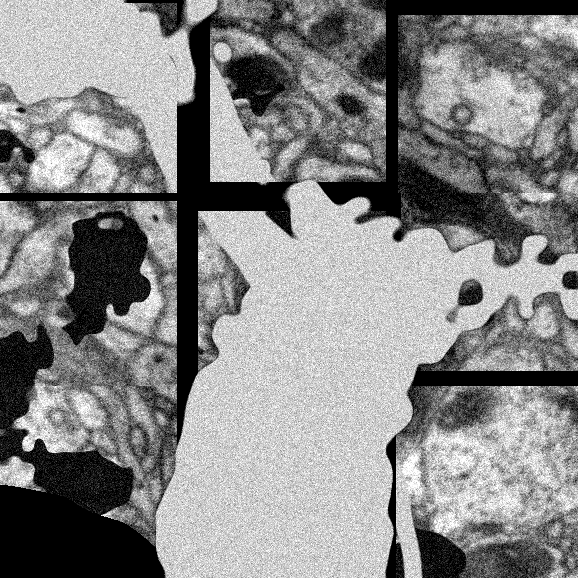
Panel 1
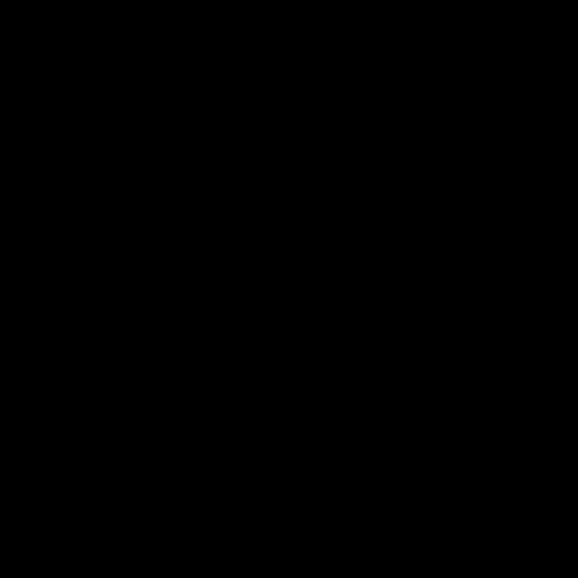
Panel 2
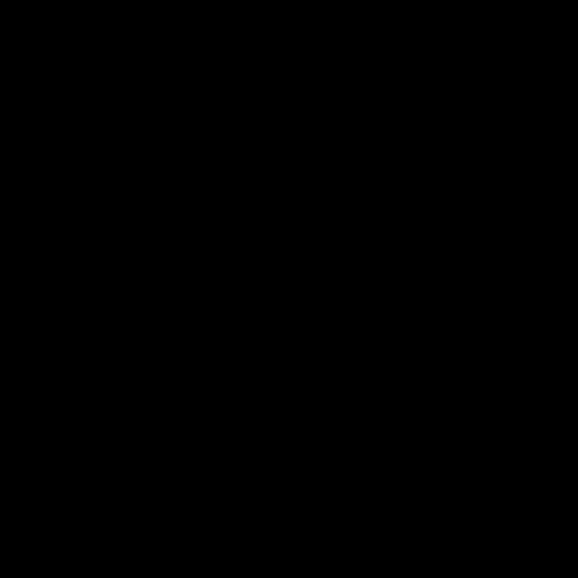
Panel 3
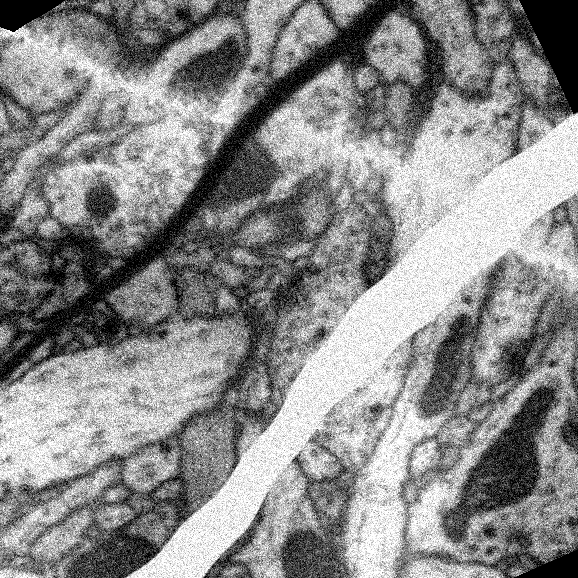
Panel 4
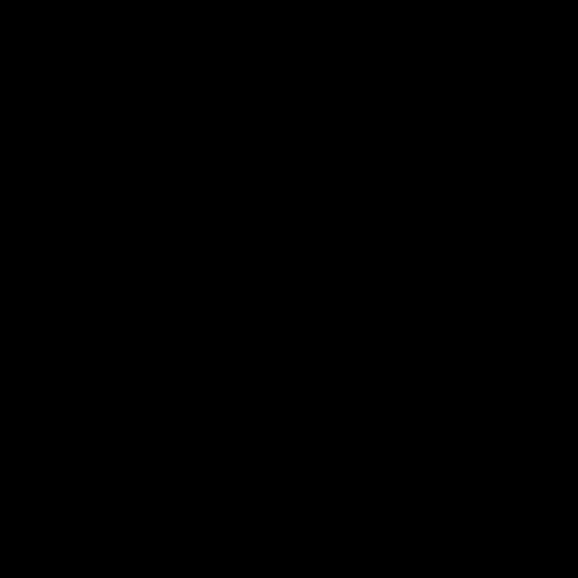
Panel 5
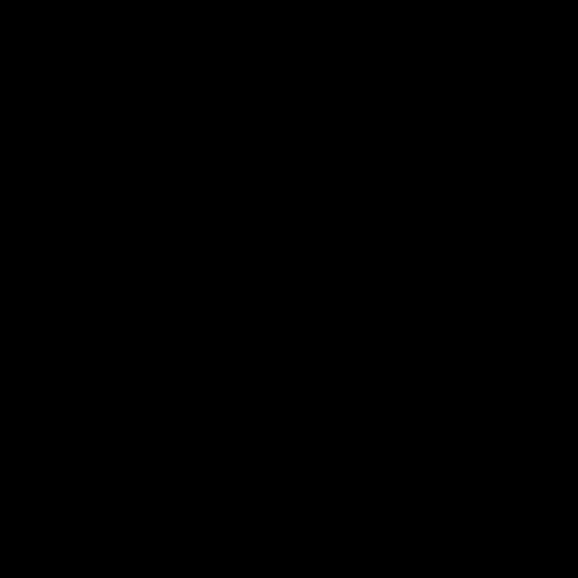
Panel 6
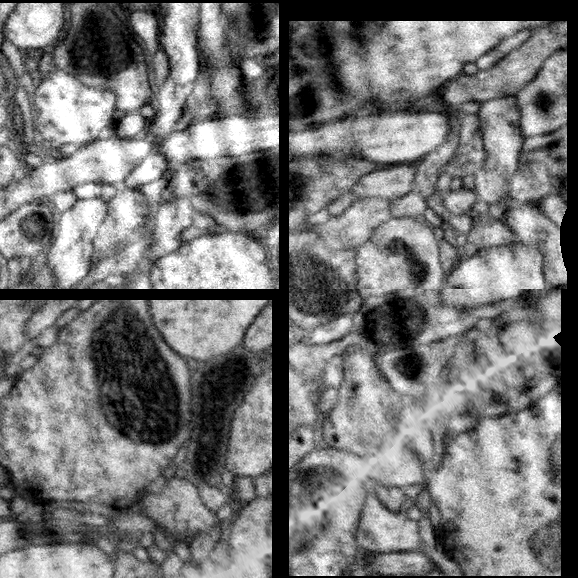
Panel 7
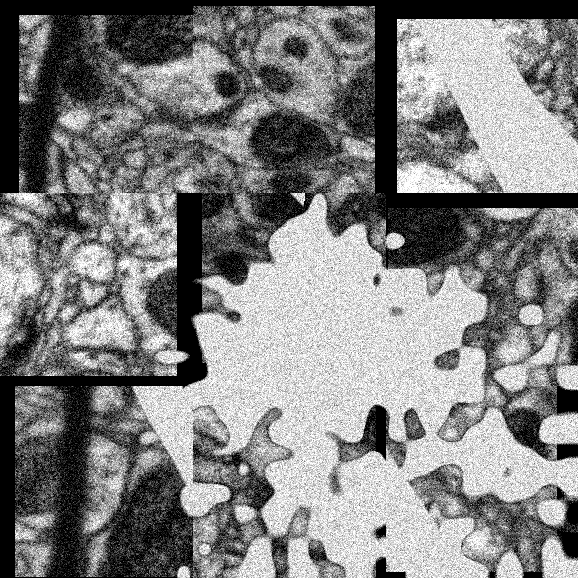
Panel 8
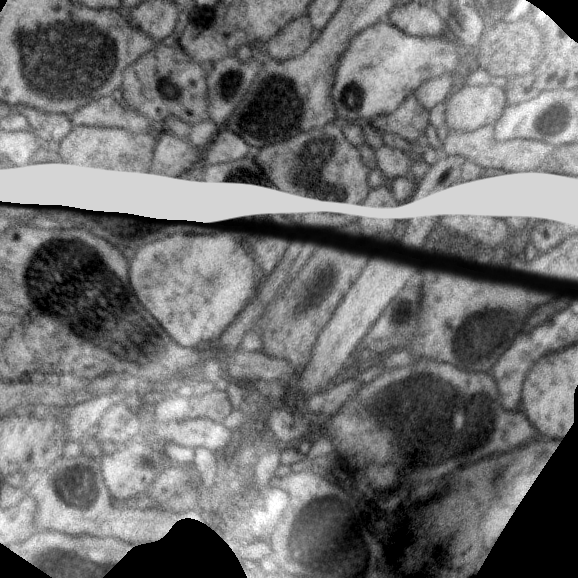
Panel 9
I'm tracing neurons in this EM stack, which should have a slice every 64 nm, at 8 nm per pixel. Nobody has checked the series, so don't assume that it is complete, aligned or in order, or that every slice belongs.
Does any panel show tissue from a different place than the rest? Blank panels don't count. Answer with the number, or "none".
4

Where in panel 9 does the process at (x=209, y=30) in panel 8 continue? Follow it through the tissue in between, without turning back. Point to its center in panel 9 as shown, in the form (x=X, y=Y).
(x=410, y=122)

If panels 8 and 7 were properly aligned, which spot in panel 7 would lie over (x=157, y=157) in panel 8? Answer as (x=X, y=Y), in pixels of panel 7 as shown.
(x=139, y=539)

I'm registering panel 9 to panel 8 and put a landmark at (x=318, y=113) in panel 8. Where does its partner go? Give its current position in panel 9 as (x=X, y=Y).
(x=275, y=154)

